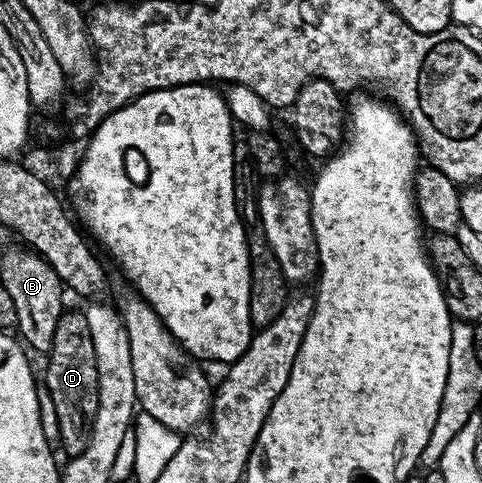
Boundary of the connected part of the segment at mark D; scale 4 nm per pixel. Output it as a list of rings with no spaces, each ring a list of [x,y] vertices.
[[[72,310],[65,311],[64,315],[60,317],[58,322],[58,330],[54,330],[54,342],[52,343],[52,349],[46,353],[46,360],[48,360],[48,369],[45,370],[44,376],[42,372],[42,384],[43,387],[48,389],[50,398],[54,398],[54,410],[58,410],[58,430],[60,431],[60,448],[63,451],[68,451],[69,457],[82,454],[82,450],[88,445],[88,434],[92,431],[92,423],[94,422],[94,414],[96,413],[96,407],[98,406],[98,362],[94,362],[94,341],[90,339],[90,325],[86,322],[83,311]]]

